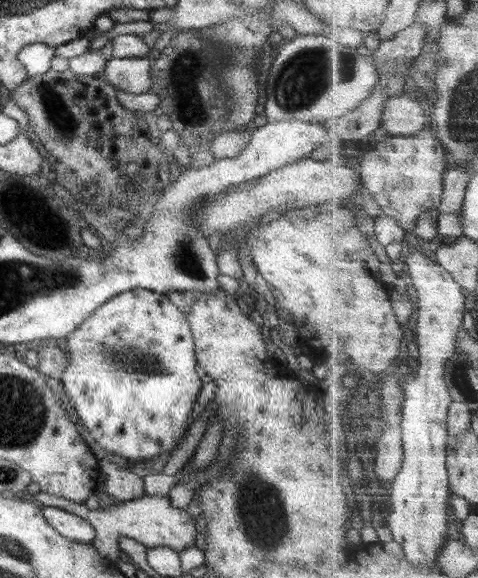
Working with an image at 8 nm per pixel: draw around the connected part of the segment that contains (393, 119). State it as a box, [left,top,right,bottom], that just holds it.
[382,95,431,136]

